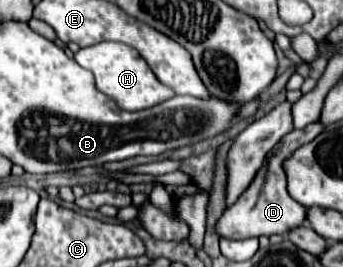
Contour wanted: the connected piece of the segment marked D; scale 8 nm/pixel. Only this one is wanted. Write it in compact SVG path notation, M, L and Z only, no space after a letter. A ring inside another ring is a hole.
M320 122L308 124L304 130L292 130L290 134L286 134L280 144L274 146L272 156L268 160L268 176L266 176L266 184L260 192L260 196L256 200L252 200L250 190L244 192L238 202L234 206L230 206L228 210L224 210L224 214L218 220L218 234L230 240L240 240L240 238L252 238L252 236L272 236L272 234L288 234L290 230L304 226L306 218L308 218L308 210L298 204L286 190L286 172L284 172L284 162L290 158L290 154L294 154L296 148L312 142L312 138L316 138L322 132L324 126L320 126Z

